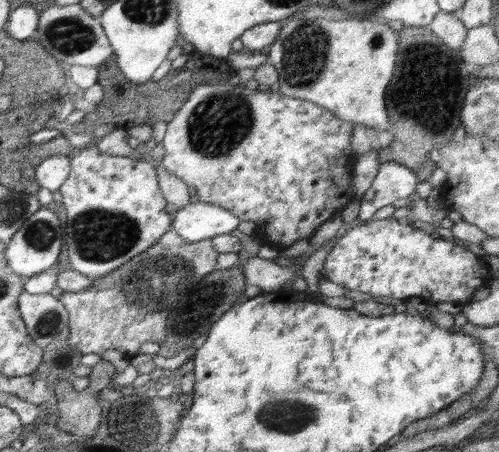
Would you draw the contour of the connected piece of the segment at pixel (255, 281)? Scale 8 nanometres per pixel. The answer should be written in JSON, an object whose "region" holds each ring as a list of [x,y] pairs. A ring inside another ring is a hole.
{"region":[[[254,256],[242,266],[248,285],[258,286],[265,292],[281,291],[281,286],[291,284],[300,292],[306,292],[307,284],[302,277],[303,261],[291,267],[282,267],[273,260]]]}

